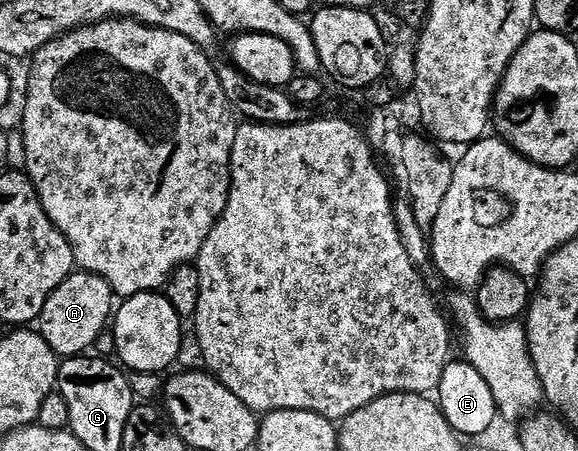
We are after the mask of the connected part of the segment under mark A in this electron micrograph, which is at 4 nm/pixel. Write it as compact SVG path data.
M75 271L56 287L56 291L52 291L48 303L44 303L44 311L40 311L36 329L59 358L77 357L93 350L90 348L97 343L98 336L105 329L107 332L115 305L114 292L105 279L95 273Z

